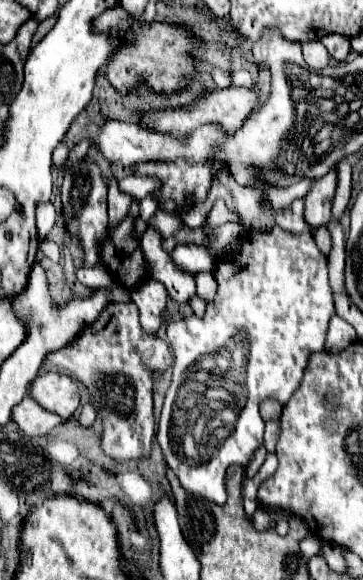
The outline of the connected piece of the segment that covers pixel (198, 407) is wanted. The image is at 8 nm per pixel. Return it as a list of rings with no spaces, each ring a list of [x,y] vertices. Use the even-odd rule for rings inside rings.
[[[274,227],[264,235],[250,233],[236,257],[216,265],[214,277],[218,281],[218,295],[208,303],[204,319],[192,315],[168,323],[166,335],[174,353],[174,389],[166,395],[156,439],[168,467],[180,479],[180,485],[196,497],[222,505],[226,501],[224,473],[228,465],[246,465],[254,449],[262,443],[264,421],[260,417],[260,403],[264,399],[286,403],[300,383],[308,355],[324,351],[328,321],[334,315],[334,299],[328,285],[326,255],[318,251],[314,237],[290,235],[282,227]],[[194,385],[204,385],[204,393]],[[212,385],[220,389],[218,399],[206,397]],[[202,415],[210,419],[210,429],[200,429],[200,425],[196,425]]]

